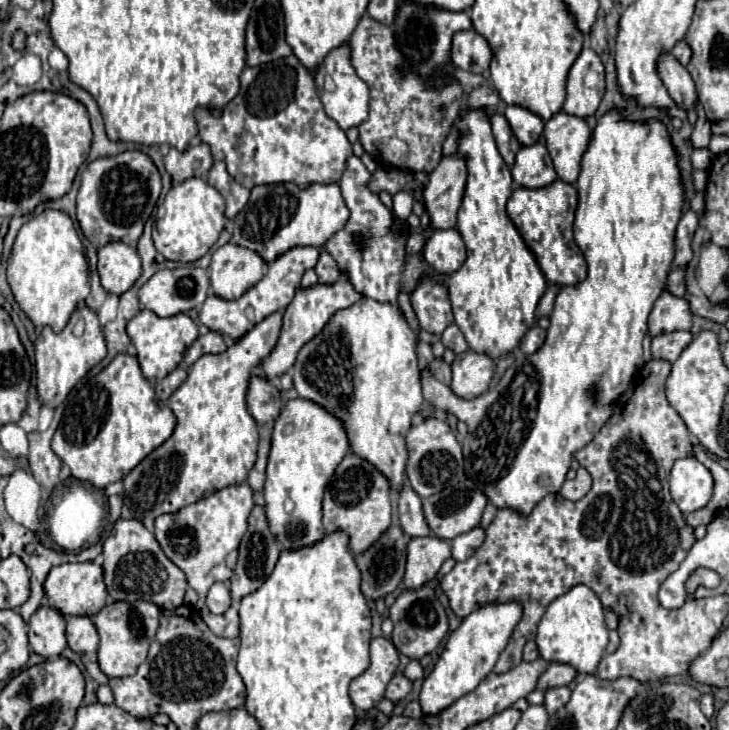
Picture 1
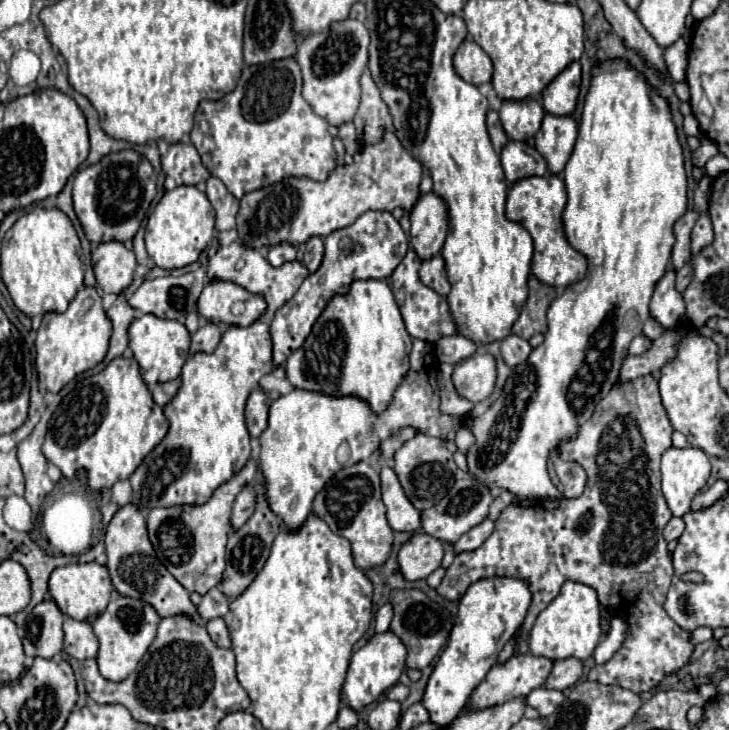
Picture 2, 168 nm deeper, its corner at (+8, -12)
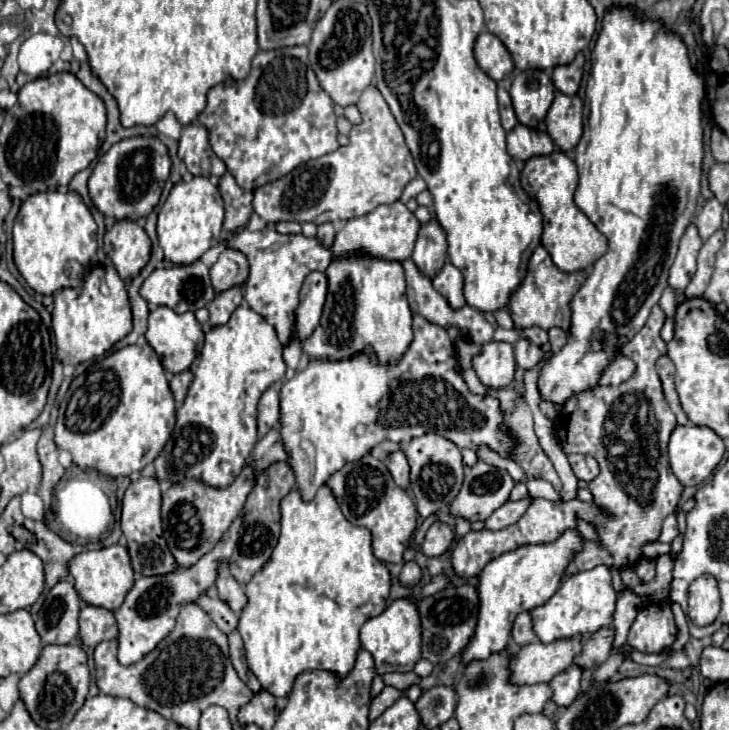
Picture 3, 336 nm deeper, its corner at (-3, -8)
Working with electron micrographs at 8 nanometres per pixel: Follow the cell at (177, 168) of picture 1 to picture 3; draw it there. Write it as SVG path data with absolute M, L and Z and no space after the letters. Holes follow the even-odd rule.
M200 124L182 128L178 158L186 164L192 176L222 176L226 172L224 162L212 152L208 144L208 132Z

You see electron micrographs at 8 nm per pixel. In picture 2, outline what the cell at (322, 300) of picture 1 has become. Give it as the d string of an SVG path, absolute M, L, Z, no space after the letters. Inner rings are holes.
M369 210L361 214L351 226L341 228L325 236L325 256L317 272L309 274L295 296L275 312L273 318L273 364L279 366L287 360L287 356L297 350L311 332L311 326L327 306L333 294L345 294L353 280L367 280L367 278L389 278L397 264L405 258L409 250L409 240L393 218L391 212L385 210Z

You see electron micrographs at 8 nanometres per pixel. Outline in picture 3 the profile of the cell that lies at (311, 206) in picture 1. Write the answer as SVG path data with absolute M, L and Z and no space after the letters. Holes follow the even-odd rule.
M368 86L356 106L362 112L362 122L352 126L348 146L340 146L336 152L310 160L288 176L254 190L252 208L266 224L312 222L320 226L324 222L358 218L372 212L376 206L394 204L406 184L418 178L404 134L378 88Z

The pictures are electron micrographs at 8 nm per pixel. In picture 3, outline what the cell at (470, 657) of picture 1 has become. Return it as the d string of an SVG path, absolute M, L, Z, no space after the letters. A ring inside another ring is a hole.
M568 530L560 540L552 544L540 544L532 548L516 548L516 552L506 552L492 560L478 580L478 622L474 636L460 654L460 662L466 666L472 660L488 660L492 654L506 650L512 634L512 624L520 612L542 606L562 584L564 568L572 560L574 552L582 548L582 536L578 530Z

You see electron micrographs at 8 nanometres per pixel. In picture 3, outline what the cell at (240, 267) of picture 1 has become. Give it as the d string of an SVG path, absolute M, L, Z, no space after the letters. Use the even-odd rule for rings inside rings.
M266 226L258 232L240 230L230 242L230 248L244 252L250 262L250 276L244 290L244 300L254 312L258 312L264 320L268 320L268 324L276 328L280 342L286 346L292 338L292 322L294 310L298 306L298 292L310 272L324 272L330 266L332 252L324 248L316 238L306 238L302 234L278 234L274 226Z

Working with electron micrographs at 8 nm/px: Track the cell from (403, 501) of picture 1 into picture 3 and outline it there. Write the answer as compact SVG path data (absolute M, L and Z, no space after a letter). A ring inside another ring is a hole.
M392 452L392 456L388 456L388 460L386 460L386 466L388 466L394 482L402 490L408 490L408 486L410 486L410 466L406 462L404 452Z

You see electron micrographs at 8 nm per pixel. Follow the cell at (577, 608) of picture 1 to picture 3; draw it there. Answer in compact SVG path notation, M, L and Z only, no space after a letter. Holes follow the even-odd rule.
M596 566L592 570L574 574L562 582L556 594L530 612L534 622L534 632L544 644L552 644L560 638L588 638L598 630L606 628L614 620L614 606L616 606L616 592L612 588L612 574L606 566Z

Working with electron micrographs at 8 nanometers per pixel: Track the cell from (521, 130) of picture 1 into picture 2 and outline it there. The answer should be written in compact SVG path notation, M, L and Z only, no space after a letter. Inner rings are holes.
M537 98L503 100L501 110L499 110L503 130L513 140L531 138L541 128L543 114L545 110Z

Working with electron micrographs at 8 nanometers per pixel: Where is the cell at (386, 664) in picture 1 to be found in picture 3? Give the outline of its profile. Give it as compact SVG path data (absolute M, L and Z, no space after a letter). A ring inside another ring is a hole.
M410 600L392 602L380 616L370 618L362 626L360 642L374 658L376 674L388 674L388 672L406 674L406 672L410 672L414 668L414 664L420 660L420 646L422 646L420 620L416 620L416 604Z

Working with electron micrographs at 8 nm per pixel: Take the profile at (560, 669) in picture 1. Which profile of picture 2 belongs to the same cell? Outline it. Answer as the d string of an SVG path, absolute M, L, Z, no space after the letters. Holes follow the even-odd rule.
M557 660L545 688L555 688L555 690L567 690L579 682L583 676L583 660Z

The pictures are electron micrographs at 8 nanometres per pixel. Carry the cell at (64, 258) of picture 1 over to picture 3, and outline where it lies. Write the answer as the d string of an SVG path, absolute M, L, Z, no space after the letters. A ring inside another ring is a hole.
M40 192L36 196L30 196L26 202L22 202L22 208L14 222L14 262L22 278L28 282L28 286L42 294L52 296L58 290L64 288L76 288L82 282L82 274L78 278L68 276L68 262L76 260L82 264L84 272L90 270L92 256L96 254L96 222L82 202L82 198L76 192Z

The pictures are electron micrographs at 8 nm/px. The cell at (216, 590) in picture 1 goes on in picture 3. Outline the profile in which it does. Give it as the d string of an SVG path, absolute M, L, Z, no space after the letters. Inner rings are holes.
M228 574L218 576L216 580L216 588L218 588L218 596L220 600L224 600L236 614L242 612L242 608L246 606L246 596L244 596L244 588Z

